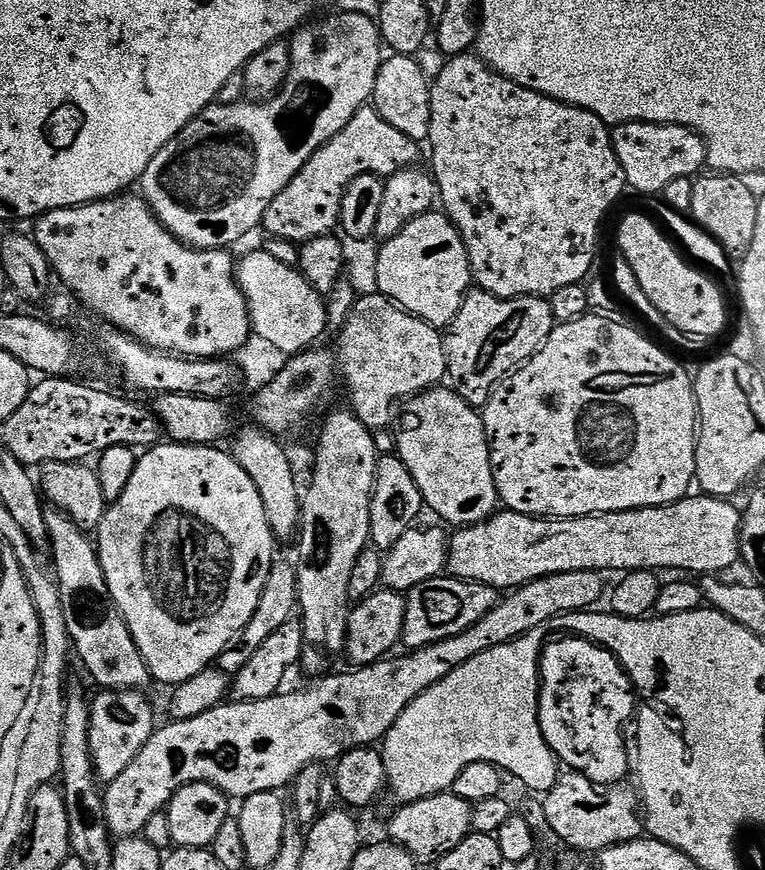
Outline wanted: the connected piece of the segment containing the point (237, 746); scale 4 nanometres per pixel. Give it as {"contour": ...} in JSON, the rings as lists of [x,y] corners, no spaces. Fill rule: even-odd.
{"contour":[[[574,570],[566,574],[550,574],[543,576],[537,580],[531,580],[528,584],[523,584],[520,588],[513,588],[503,598],[501,598],[494,606],[494,610],[490,610],[490,614],[486,614],[482,618],[478,618],[478,622],[474,622],[474,626],[470,626],[466,630],[462,630],[462,634],[454,634],[454,638],[446,638],[442,642],[434,642],[427,644],[425,648],[418,648],[409,651],[408,656],[400,656],[397,660],[393,658],[385,658],[374,664],[365,664],[357,667],[356,672],[340,672],[335,674],[327,674],[319,677],[305,692],[288,692],[277,694],[270,698],[262,698],[258,702],[225,702],[220,704],[214,710],[206,710],[206,714],[198,714],[198,718],[190,718],[189,720],[172,720],[168,725],[157,727],[152,733],[152,737],[146,742],[146,746],[142,746],[142,750],[138,750],[138,758],[134,758],[134,762],[130,762],[130,766],[126,766],[126,770],[122,770],[122,774],[118,774],[118,778],[114,778],[107,785],[106,791],[103,793],[104,809],[106,810],[106,822],[108,830],[113,837],[123,838],[125,836],[138,836],[143,833],[146,822],[150,822],[150,818],[154,818],[156,812],[163,812],[167,809],[170,801],[174,798],[174,794],[178,790],[182,790],[184,784],[213,784],[218,790],[222,790],[225,796],[229,798],[243,798],[250,794],[262,794],[263,792],[280,792],[287,789],[295,780],[298,773],[306,770],[306,766],[311,764],[327,765],[329,762],[335,762],[340,759],[344,753],[362,748],[365,746],[375,745],[377,742],[383,741],[384,735],[387,734],[394,726],[394,722],[398,722],[398,718],[406,710],[406,706],[410,706],[410,702],[414,702],[414,698],[418,698],[426,690],[430,690],[430,686],[434,686],[438,682],[442,682],[442,678],[446,678],[446,674],[450,674],[454,670],[458,670],[458,666],[462,666],[466,662],[470,662],[470,658],[474,658],[478,654],[482,654],[486,650],[494,650],[494,646],[502,646],[509,644],[512,640],[518,639],[519,636],[525,636],[530,630],[535,628],[544,628],[551,625],[559,616],[567,616],[569,612],[587,612],[600,600],[600,595],[604,592],[605,577],[598,572],[587,572],[586,570]]]}

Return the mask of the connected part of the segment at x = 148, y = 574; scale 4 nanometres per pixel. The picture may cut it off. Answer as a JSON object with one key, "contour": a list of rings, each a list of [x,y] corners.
{"contour":[[[161,442],[149,447],[137,459],[134,475],[126,485],[126,490],[122,490],[117,500],[109,503],[108,511],[105,512],[98,529],[100,537],[97,535],[94,540],[96,551],[100,553],[100,565],[104,571],[106,586],[146,662],[149,677],[155,683],[157,680],[158,683],[169,686],[181,684],[219,661],[221,654],[239,640],[250,618],[254,618],[260,605],[262,590],[266,586],[266,578],[277,555],[275,552],[278,541],[272,535],[270,522],[266,522],[266,510],[262,510],[262,498],[258,498],[258,490],[254,482],[250,482],[250,474],[246,474],[246,470],[242,470],[242,466],[238,466],[238,462],[227,451],[219,452],[218,449],[216,446],[175,442]]]}

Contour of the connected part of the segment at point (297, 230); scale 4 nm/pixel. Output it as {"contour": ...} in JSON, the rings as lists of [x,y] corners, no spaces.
{"contour":[[[371,106],[360,108],[358,114],[354,114],[354,118],[350,118],[350,122],[346,122],[346,126],[340,133],[334,138],[330,138],[330,142],[323,144],[312,155],[310,162],[306,162],[306,166],[302,166],[302,170],[288,183],[286,190],[282,190],[282,194],[278,194],[278,198],[274,198],[274,202],[270,202],[264,215],[263,231],[268,231],[269,237],[277,240],[291,240],[297,246],[306,240],[335,233],[338,228],[338,217],[346,186],[359,176],[387,178],[398,170],[413,167],[419,161],[416,159],[420,156],[420,148],[421,145],[417,141],[406,138],[406,134],[401,134],[399,130],[394,130],[394,126],[390,126],[390,122],[386,122],[386,118],[382,118],[382,114],[378,114],[375,108]]]}

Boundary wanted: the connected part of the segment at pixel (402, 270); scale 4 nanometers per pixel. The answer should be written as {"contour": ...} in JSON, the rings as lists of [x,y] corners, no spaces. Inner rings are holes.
{"contour":[[[433,210],[414,218],[398,234],[379,245],[377,286],[379,295],[393,300],[411,316],[443,329],[452,323],[473,283],[466,246],[443,211]]]}

